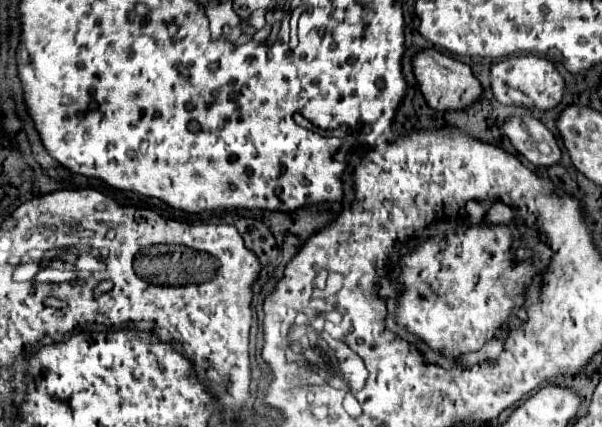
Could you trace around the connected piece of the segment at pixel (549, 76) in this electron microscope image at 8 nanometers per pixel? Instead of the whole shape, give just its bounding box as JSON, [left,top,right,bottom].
[490,55,564,111]

